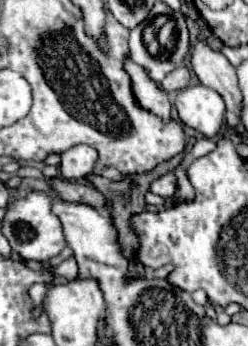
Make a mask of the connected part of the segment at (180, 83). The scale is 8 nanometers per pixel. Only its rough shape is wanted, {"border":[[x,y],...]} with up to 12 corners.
{"border":[[178,67],[160,83],[166,93],[184,89],[190,71]]}

